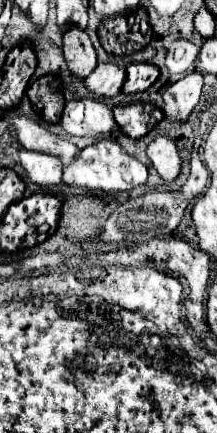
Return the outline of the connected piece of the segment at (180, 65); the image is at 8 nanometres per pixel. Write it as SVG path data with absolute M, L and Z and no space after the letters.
M176 40L166 54L166 68L170 74L186 74L198 58L198 48L190 40Z

